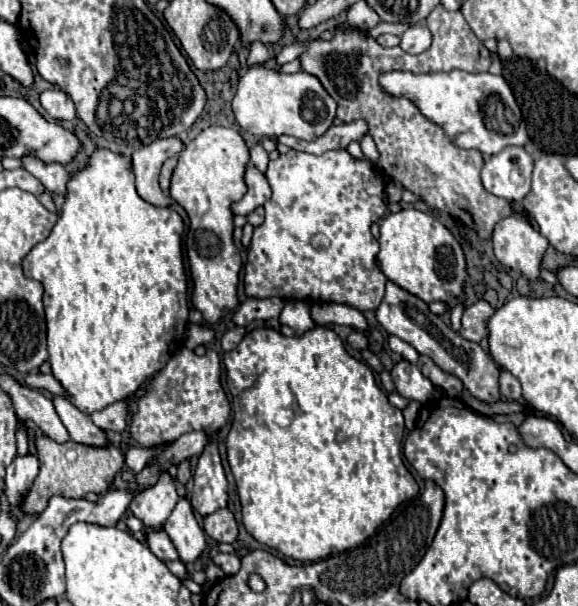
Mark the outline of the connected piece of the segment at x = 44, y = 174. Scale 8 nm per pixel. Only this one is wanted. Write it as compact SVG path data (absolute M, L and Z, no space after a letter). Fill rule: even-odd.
M25 158L23 166L41 180L41 184L55 194L67 196L67 182L69 182L69 172L61 164L43 164L41 160L35 158Z

